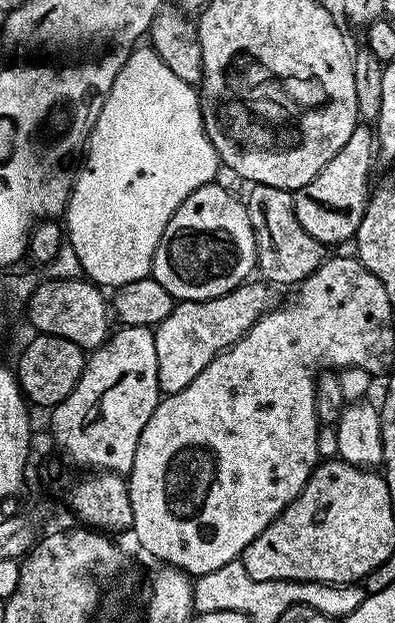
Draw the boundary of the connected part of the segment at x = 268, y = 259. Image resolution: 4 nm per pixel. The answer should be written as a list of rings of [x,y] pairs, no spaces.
[[[254,184],[247,189],[246,203],[250,214],[250,226],[256,239],[256,263],[258,276],[269,285],[292,284],[298,286],[314,270],[318,270],[326,259],[325,245],[312,238],[298,222],[298,214],[294,212],[293,193],[286,188]]]

